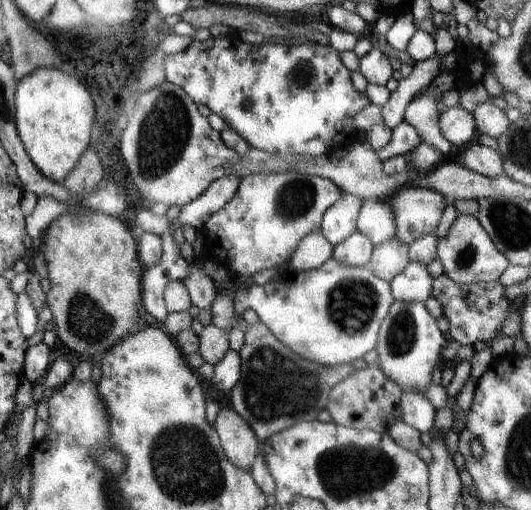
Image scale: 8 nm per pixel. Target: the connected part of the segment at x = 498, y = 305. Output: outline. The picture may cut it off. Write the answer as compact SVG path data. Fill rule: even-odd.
M444 273L433 280L431 296L441 303L442 315L450 325L448 336L456 346L473 346L477 341L484 341L490 345L495 335L503 335L499 333L499 330L505 319L508 318L507 311L510 312L509 305L512 302L506 299L503 288L499 282L458 284Z

